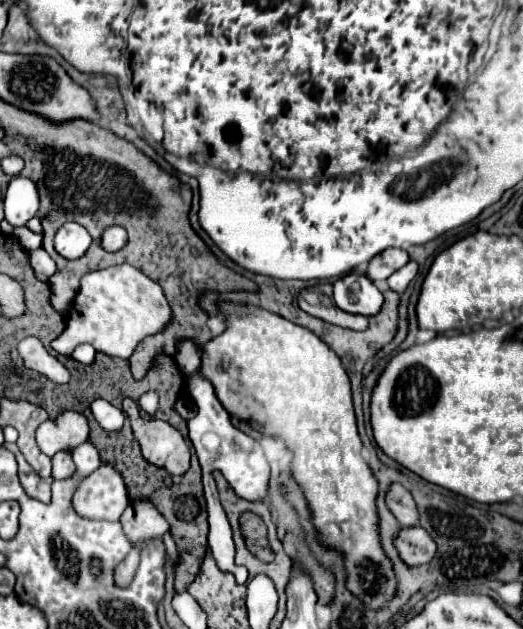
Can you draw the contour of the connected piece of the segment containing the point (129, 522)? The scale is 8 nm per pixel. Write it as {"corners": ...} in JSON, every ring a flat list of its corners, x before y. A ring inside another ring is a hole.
{"corners":[[147,500,131,502,129,508,121,516,121,524,131,544,141,544,145,540,163,538,163,534,169,532,167,520]]}

